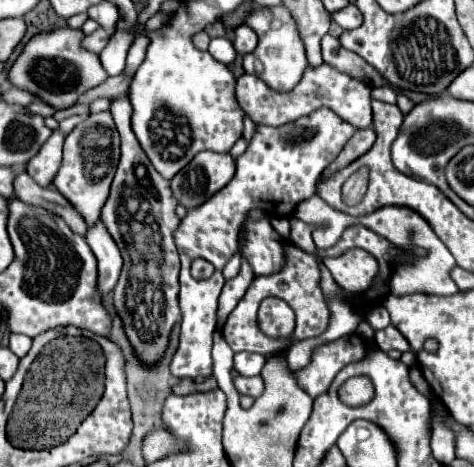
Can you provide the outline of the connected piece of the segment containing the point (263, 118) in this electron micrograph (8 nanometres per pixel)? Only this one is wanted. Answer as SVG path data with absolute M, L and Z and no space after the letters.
M321 64L317 68L307 68L301 82L285 94L271 92L257 76L243 74L237 78L237 100L243 112L257 124L257 126L273 126L279 128L287 122L295 122L301 116L307 116L321 106L333 110L341 120L351 124L357 130L365 130L371 126L371 88L367 88L363 82L353 80L351 76L331 68L329 64Z

